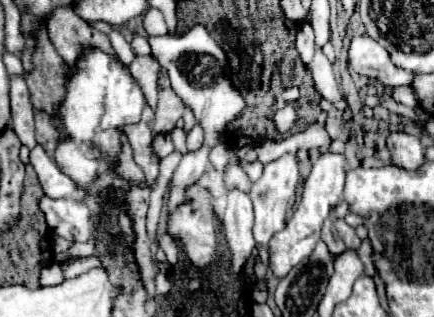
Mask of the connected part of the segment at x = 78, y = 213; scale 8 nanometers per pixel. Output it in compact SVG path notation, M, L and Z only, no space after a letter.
M43 196L39 200L39 208L43 210L47 218L47 226L53 234L63 236L67 240L75 242L87 242L89 232L89 208L81 200L69 200L69 198L49 198Z

